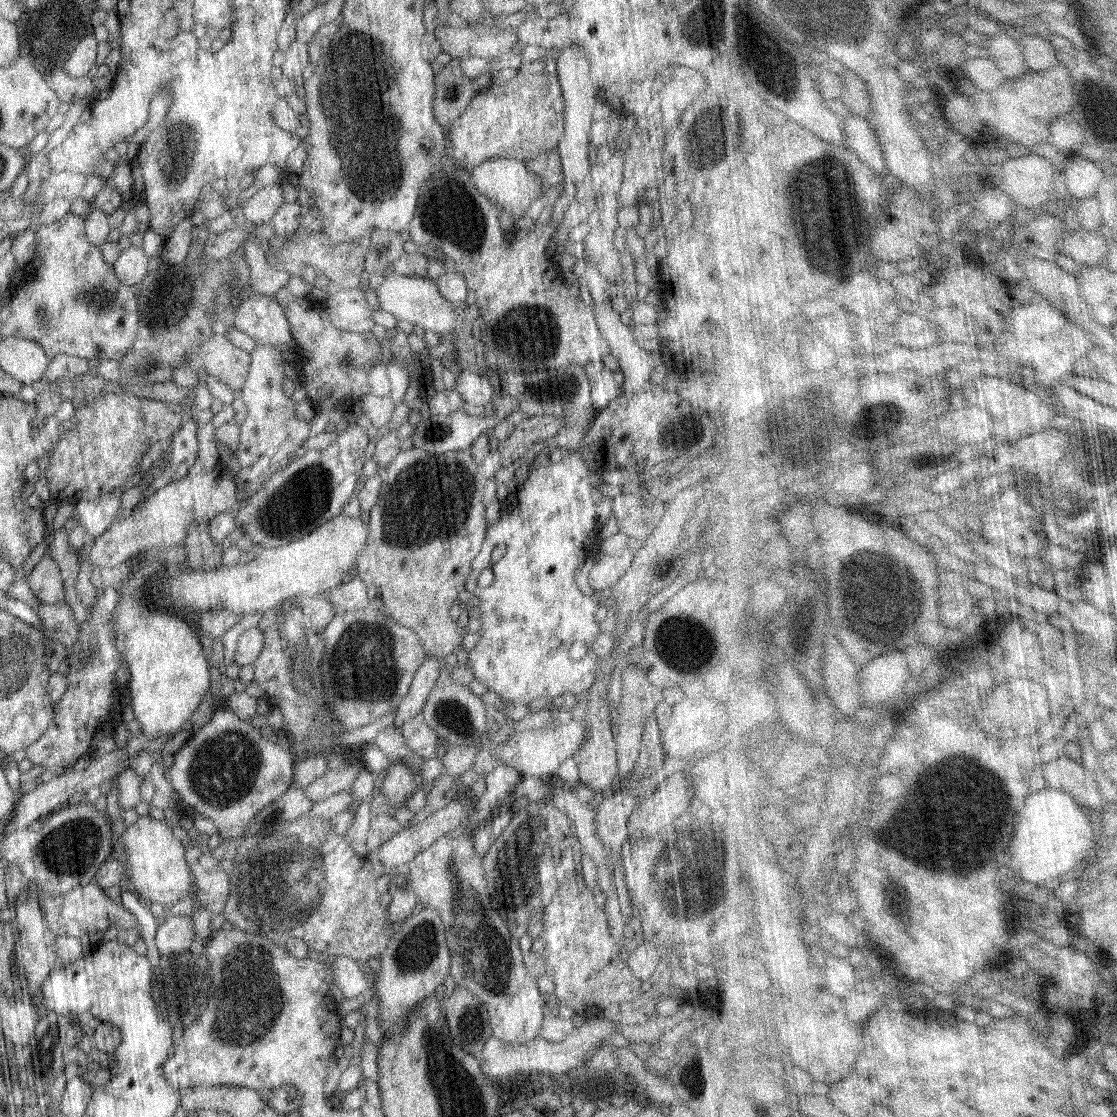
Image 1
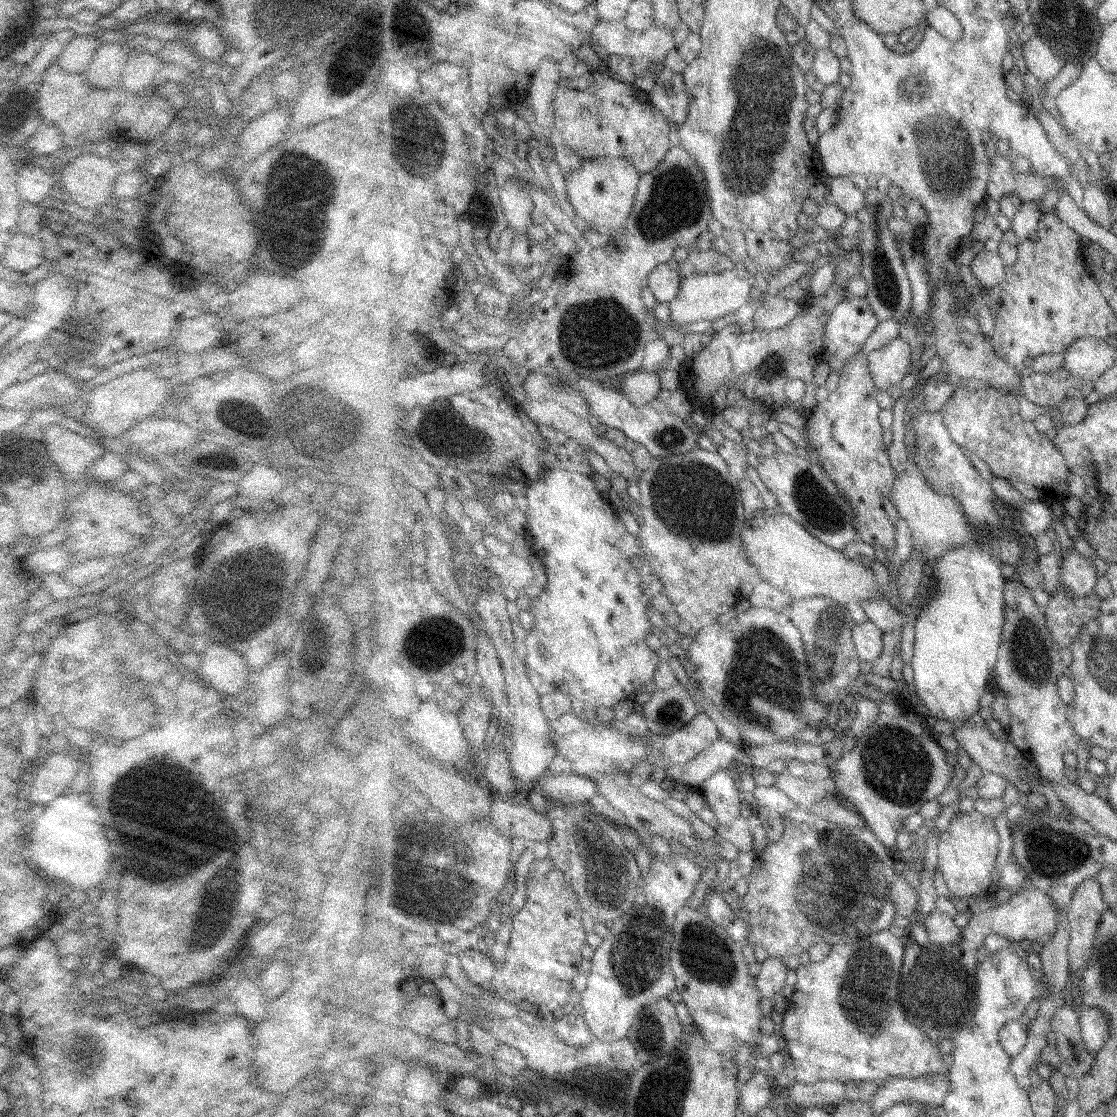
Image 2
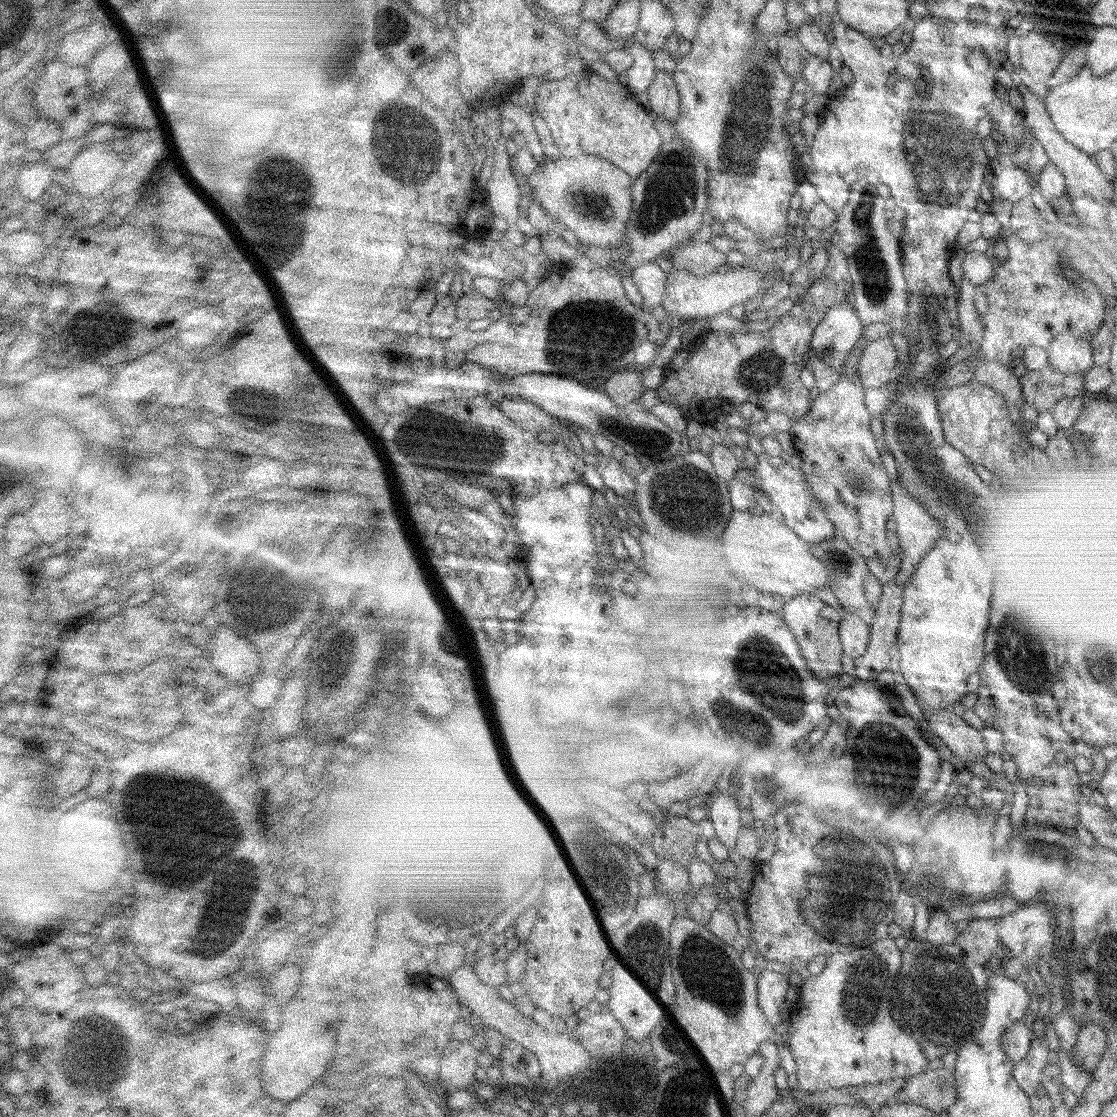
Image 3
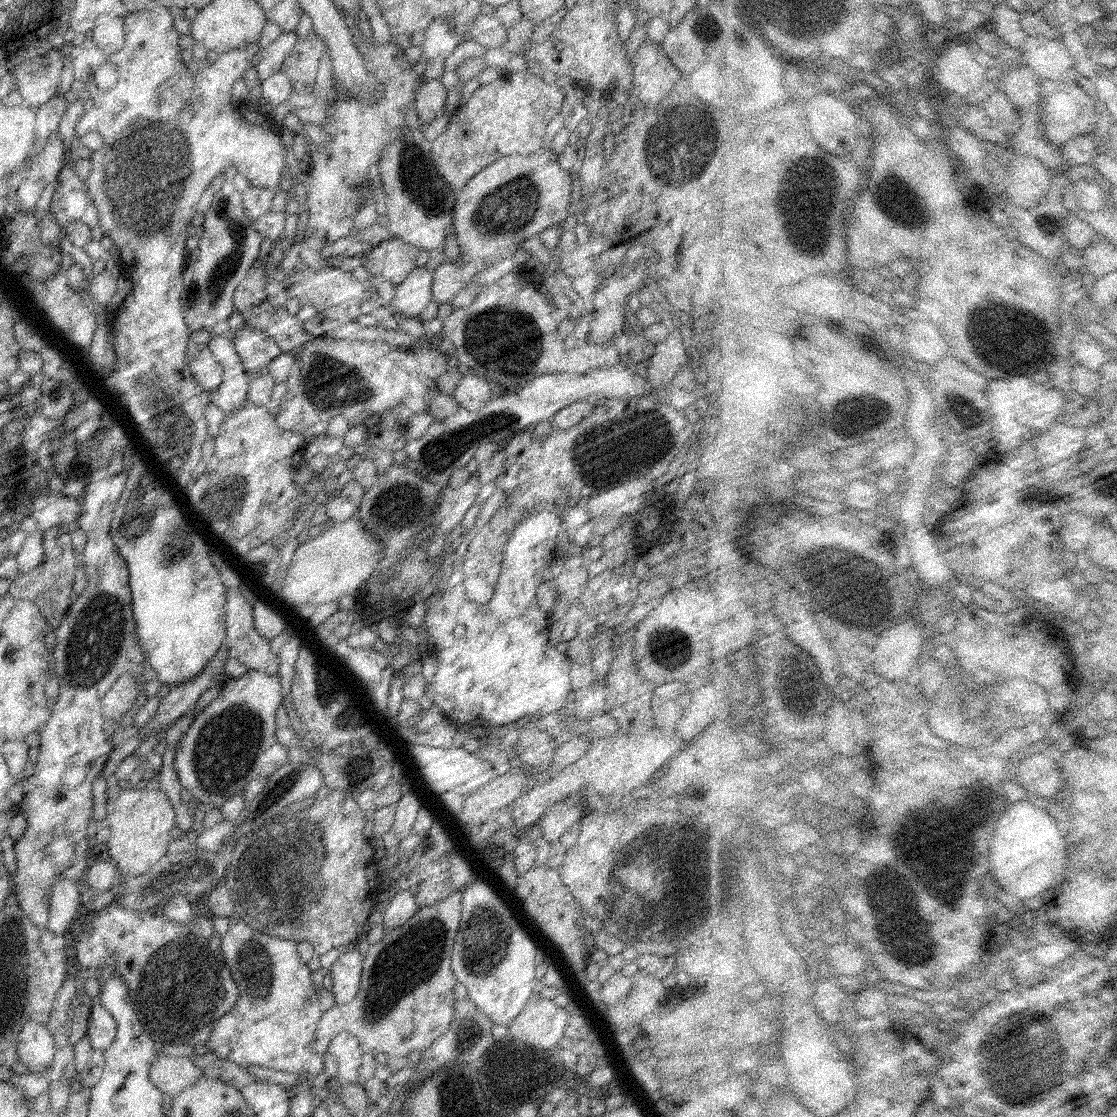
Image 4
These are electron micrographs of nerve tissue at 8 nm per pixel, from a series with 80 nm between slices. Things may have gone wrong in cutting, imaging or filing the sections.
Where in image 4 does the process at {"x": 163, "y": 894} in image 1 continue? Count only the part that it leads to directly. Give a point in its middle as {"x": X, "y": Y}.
{"x": 139, "y": 822}

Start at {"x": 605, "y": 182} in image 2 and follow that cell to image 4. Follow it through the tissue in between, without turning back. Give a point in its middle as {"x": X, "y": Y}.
{"x": 515, "y": 198}

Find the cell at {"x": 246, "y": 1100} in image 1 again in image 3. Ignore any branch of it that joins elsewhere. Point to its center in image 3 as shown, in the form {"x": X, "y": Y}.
{"x": 938, "y": 1089}

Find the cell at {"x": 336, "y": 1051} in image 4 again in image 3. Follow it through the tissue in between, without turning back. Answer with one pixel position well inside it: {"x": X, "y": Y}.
{"x": 763, "y": 1090}

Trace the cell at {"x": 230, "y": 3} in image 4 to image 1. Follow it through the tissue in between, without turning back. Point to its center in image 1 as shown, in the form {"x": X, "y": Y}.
{"x": 211, "y": 5}

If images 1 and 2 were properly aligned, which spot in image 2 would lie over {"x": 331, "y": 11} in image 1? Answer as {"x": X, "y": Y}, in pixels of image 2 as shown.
{"x": 785, "y": 11}

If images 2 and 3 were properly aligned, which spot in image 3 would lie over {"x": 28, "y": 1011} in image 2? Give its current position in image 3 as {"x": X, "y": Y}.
{"x": 38, "y": 1013}

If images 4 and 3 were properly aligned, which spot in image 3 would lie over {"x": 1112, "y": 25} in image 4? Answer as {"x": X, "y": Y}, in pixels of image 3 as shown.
{"x": 9, "y": 14}

